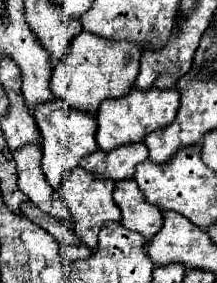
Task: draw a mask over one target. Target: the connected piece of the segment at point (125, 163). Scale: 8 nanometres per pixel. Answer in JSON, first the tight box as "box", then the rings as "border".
{"box":[80,143,148,183],"border":[[[138,143],[138,145],[122,145],[110,153],[102,153],[98,149],[90,157],[84,157],[80,161],[80,167],[84,171],[94,173],[96,177],[112,179],[114,183],[118,183],[132,179],[136,165],[146,159],[148,159],[148,149],[144,143]]]}

